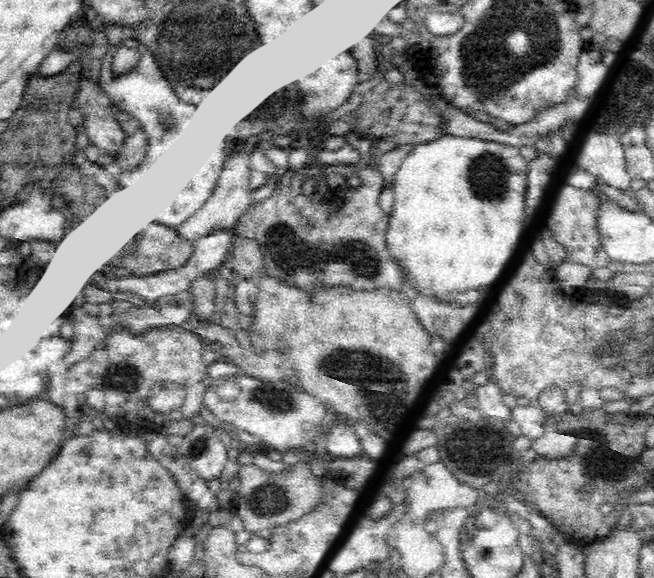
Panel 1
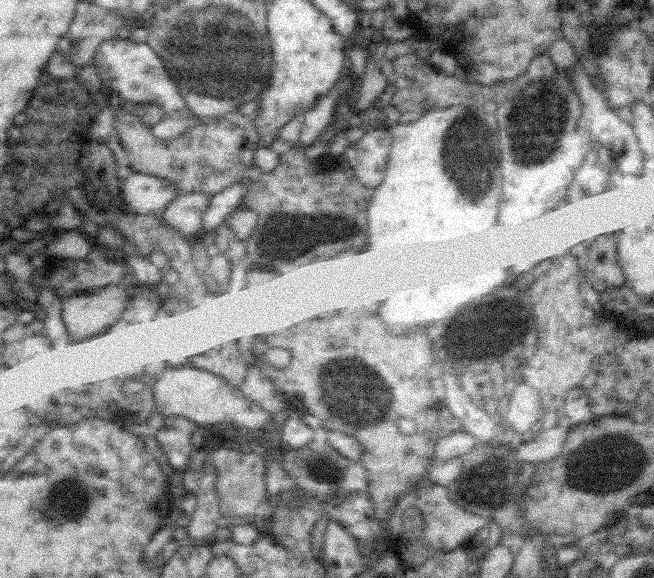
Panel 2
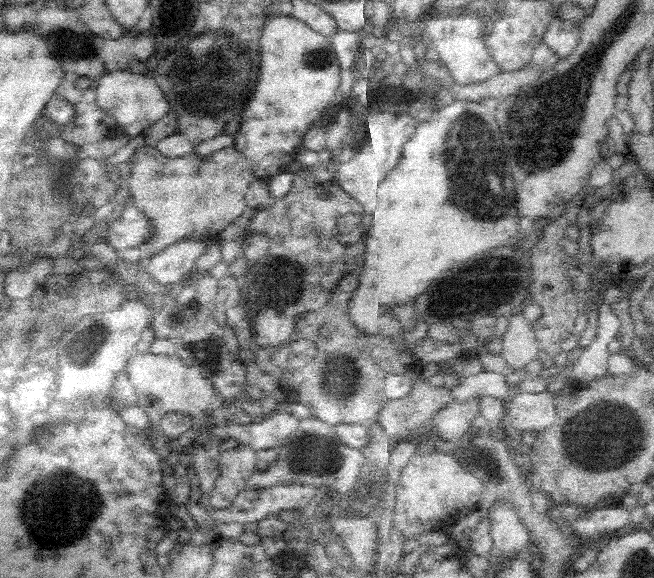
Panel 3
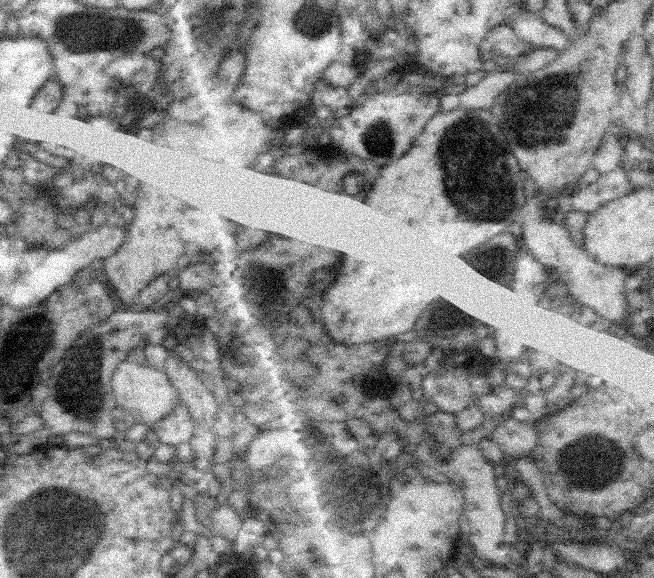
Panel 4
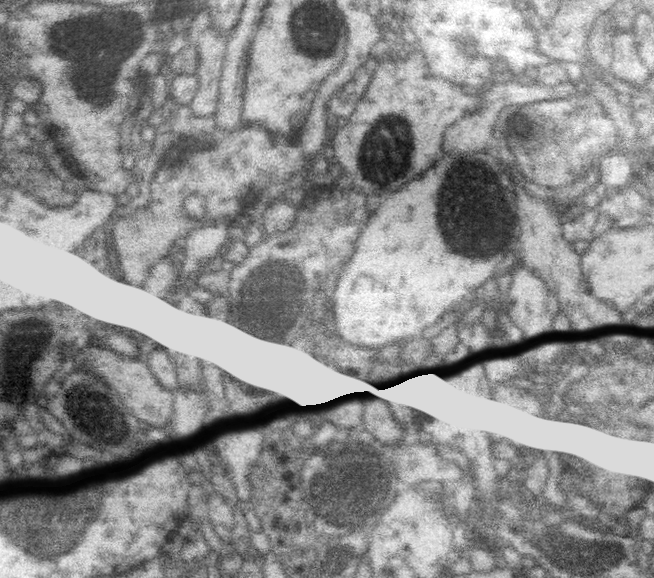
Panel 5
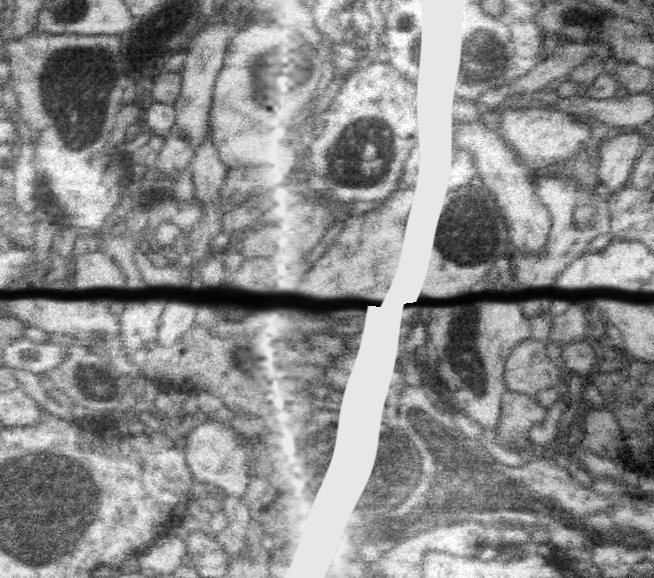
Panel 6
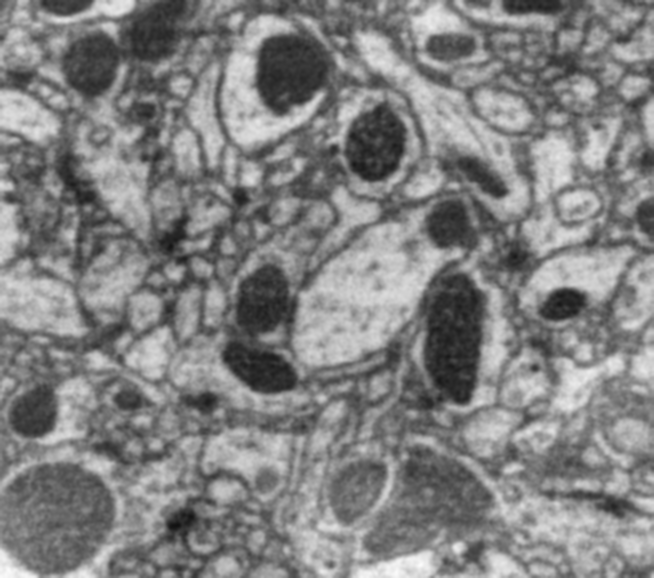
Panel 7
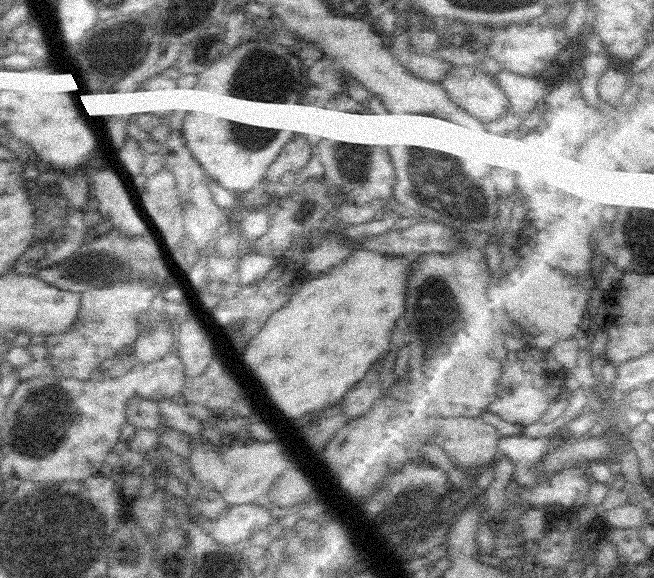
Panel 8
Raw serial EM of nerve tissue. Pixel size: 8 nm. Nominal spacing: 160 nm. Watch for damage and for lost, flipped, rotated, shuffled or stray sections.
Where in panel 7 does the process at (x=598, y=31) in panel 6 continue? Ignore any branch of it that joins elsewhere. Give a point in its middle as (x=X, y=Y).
(x=521, y=6)

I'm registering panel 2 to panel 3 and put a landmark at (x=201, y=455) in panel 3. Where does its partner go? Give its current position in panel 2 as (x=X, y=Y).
(x=207, y=456)

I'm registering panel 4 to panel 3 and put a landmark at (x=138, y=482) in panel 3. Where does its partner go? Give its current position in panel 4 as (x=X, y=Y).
(x=134, y=497)

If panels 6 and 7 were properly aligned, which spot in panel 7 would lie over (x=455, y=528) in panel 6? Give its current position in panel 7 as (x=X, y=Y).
(x=431, y=542)

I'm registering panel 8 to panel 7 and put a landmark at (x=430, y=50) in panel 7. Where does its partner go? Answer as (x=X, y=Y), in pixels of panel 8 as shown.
(x=412, y=50)

